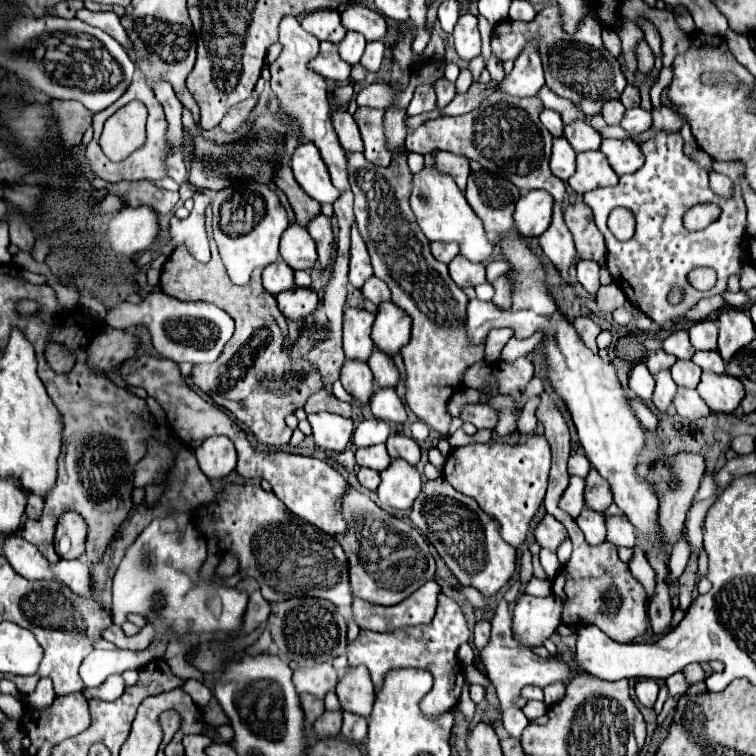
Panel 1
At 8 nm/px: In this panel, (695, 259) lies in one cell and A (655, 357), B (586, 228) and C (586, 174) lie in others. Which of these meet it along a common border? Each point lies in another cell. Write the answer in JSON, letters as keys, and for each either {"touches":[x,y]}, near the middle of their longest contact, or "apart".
{"A":"apart","B":{"touches":[597,227]},"C":{"touches":[602,187]}}

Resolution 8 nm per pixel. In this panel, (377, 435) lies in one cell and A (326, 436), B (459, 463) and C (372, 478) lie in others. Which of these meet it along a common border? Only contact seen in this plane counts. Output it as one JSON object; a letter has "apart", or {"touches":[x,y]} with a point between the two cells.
{"A":{"touches":[352,433]},"B":"apart","C":"apart"}

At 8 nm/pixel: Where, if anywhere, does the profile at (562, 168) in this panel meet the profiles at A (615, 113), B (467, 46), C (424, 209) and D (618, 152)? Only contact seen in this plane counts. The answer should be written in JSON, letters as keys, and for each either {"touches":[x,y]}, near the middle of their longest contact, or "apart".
{"A":"apart","B":"apart","C":"apart","D":"apart"}

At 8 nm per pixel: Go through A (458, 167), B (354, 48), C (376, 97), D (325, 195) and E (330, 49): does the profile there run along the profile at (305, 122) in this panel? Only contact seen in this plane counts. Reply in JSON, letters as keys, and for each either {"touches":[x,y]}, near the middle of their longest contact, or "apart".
{"A":"apart","B":"apart","C":"apart","D":{"touches":[323,163]},"E":{"touches":[313,68]}}

